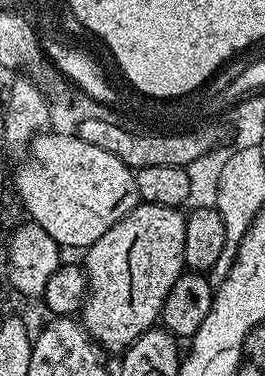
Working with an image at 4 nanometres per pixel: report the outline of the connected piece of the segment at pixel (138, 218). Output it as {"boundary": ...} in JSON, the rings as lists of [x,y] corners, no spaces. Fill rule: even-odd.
{"boundary":[[[149,202],[135,206],[125,218],[118,220],[110,232],[98,236],[92,246],[87,247],[88,254],[82,259],[82,265],[88,275],[88,295],[84,297],[82,323],[96,343],[105,351],[113,350],[116,356],[123,355],[142,332],[153,329],[157,325],[160,309],[174,288],[174,280],[185,269],[184,241],[186,240],[185,215],[179,214],[176,206],[163,206]]]}

